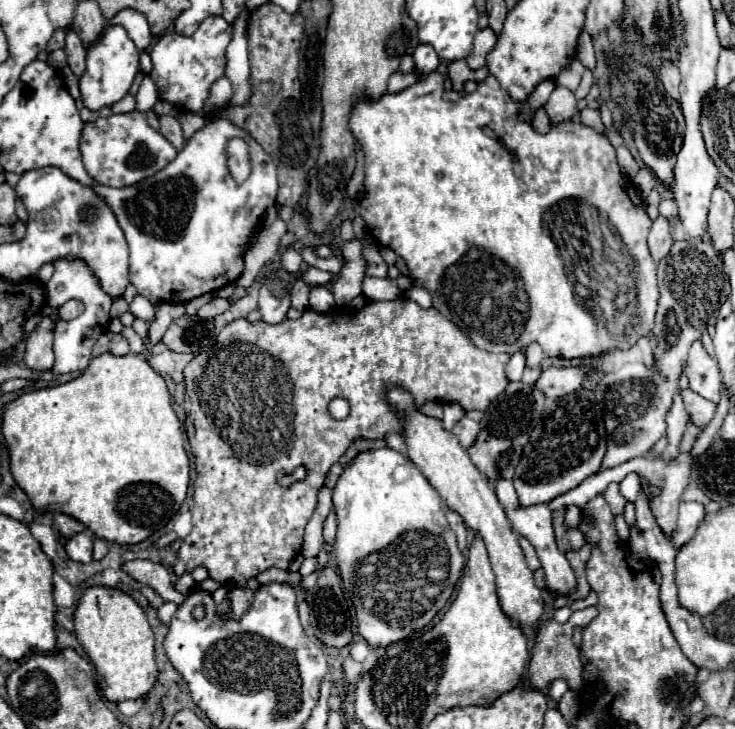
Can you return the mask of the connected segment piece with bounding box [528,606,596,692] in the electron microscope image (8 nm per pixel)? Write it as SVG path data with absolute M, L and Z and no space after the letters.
M584 608L578 612L572 612L570 620L566 624L558 624L556 620L544 620L540 622L538 630L536 630L536 642L530 654L530 664L528 664L528 680L532 690L544 690L546 686L550 686L554 680L564 678L568 680L568 688L572 692L578 692L582 686L582 676L580 676L580 656L578 656L578 648L572 644L572 628L574 626L586 626L592 618L596 616L596 608Z

